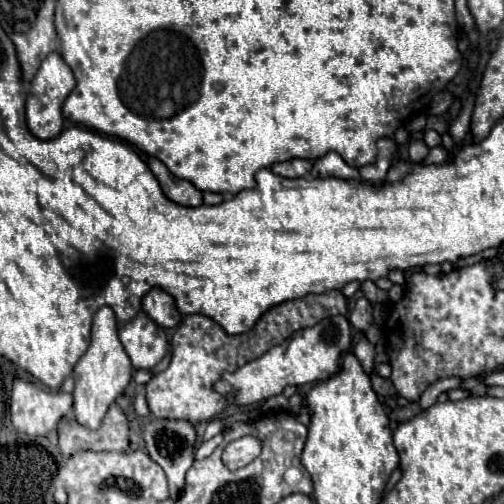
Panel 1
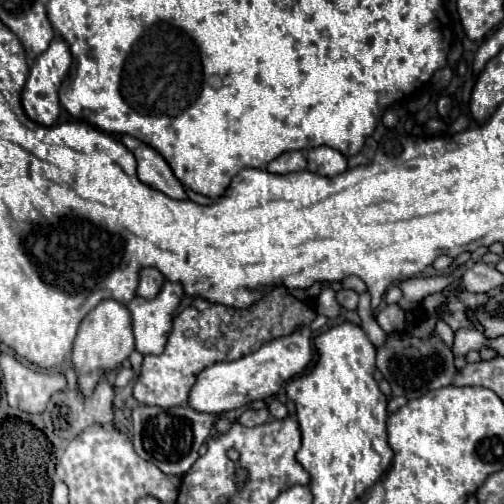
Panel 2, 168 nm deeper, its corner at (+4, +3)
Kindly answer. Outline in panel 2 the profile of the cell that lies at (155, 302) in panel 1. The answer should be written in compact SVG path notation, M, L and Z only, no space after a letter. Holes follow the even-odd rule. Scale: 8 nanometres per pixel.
M141 268L139 270L139 286L137 294L143 298L155 298L163 286L163 274L157 268Z

